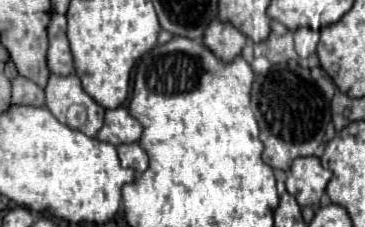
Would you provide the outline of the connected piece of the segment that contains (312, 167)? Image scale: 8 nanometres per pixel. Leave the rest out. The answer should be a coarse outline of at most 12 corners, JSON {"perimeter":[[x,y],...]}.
{"perimeter":[[318,157],[294,159],[285,186],[300,207],[320,203],[332,173]]}

